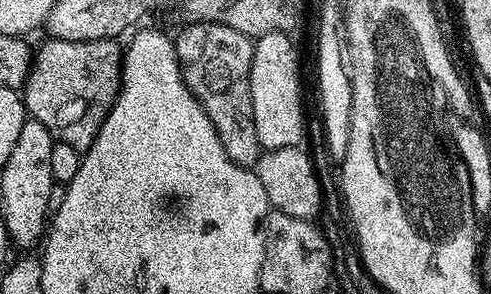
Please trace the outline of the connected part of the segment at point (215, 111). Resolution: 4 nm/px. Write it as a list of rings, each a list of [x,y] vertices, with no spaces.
[[[194,21],[186,26],[181,34],[176,34],[175,44],[177,62],[187,87],[193,92],[195,99],[203,107],[203,111],[207,111],[207,115],[223,143],[223,151],[227,151],[227,155],[236,165],[256,166],[263,150],[259,143],[259,135],[255,131],[255,111],[251,107],[251,79],[249,76],[253,58],[253,41],[247,35],[235,31],[235,27],[227,27],[223,23]]]

